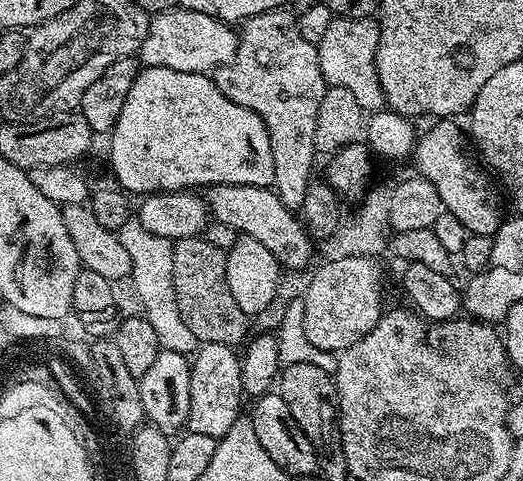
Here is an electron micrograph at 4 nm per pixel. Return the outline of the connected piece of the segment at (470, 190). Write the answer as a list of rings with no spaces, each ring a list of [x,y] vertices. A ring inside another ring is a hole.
[[[438,119],[434,121],[431,124],[433,126],[424,135],[422,133],[418,137],[411,158],[415,160],[416,173],[435,185],[442,207],[457,217],[468,233],[493,237],[503,221],[499,198],[496,190],[491,186],[492,181],[488,173],[475,160],[475,163],[473,163],[467,150],[469,146],[466,133],[463,130],[461,132],[458,124],[459,122],[454,119]]]

